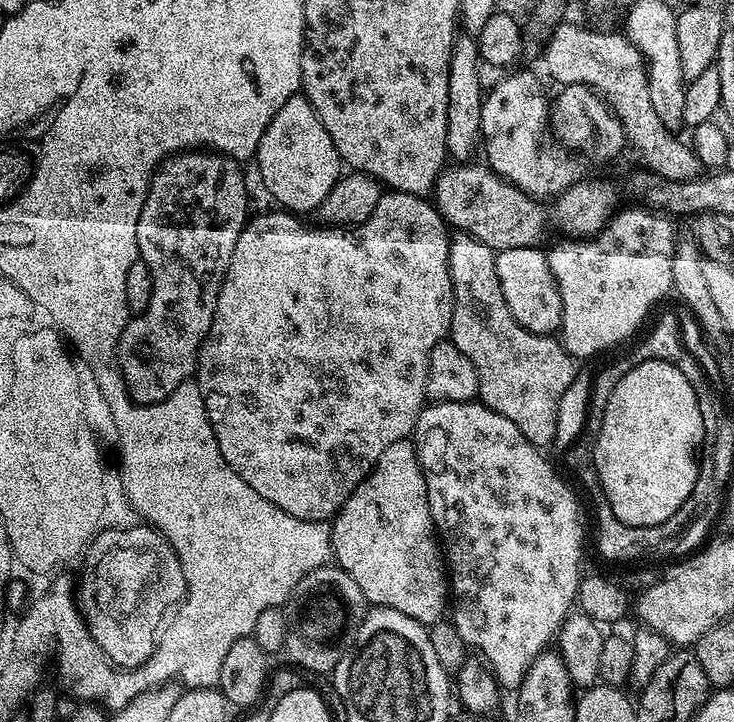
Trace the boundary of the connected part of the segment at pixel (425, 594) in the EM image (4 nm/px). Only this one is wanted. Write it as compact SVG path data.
M411 439L399 440L382 450L382 458L372 472L350 494L330 524L332 555L335 563L362 590L365 601L377 608L398 610L425 626L441 623L450 604L450 573L438 539L430 502L426 494L426 478L416 457L416 445Z

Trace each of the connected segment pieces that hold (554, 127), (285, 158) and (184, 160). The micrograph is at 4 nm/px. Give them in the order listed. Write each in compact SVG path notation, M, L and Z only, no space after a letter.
M576 84L563 86L559 91L550 106L550 132L565 149L576 154L585 152L590 159L604 164L626 148L623 124L599 92L589 85Z
M303 94L291 96L286 106L282 106L282 110L274 114L270 126L266 126L266 134L262 134L262 142L258 142L254 164L260 167L260 180L264 183L265 190L280 203L277 205L281 209L293 214L315 213L322 198L330 194L330 190L342 175L342 161L338 150L334 150L334 141L330 138L330 134L326 134L326 126L322 126L314 106L310 106L310 102Z
M185 150L168 157L152 175L146 202L138 218L138 250L140 259L147 264L152 275L152 293L148 309L129 319L116 345L120 373L124 376L124 385L128 387L133 404L160 404L196 371L196 359L200 357L200 347L212 325L234 245L250 219L248 184L240 168L237 161L222 152Z

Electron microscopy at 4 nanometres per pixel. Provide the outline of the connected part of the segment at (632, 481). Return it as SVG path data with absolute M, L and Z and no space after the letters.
M646 360L634 366L614 386L610 402L602 414L602 430L596 435L592 461L600 479L603 503L608 504L614 517L626 526L654 527L666 522L689 498L699 476L701 444L704 438L702 414L694 386L668 360Z

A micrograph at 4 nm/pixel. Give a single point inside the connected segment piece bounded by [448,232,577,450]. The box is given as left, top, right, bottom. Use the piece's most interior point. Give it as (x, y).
(523, 376)

